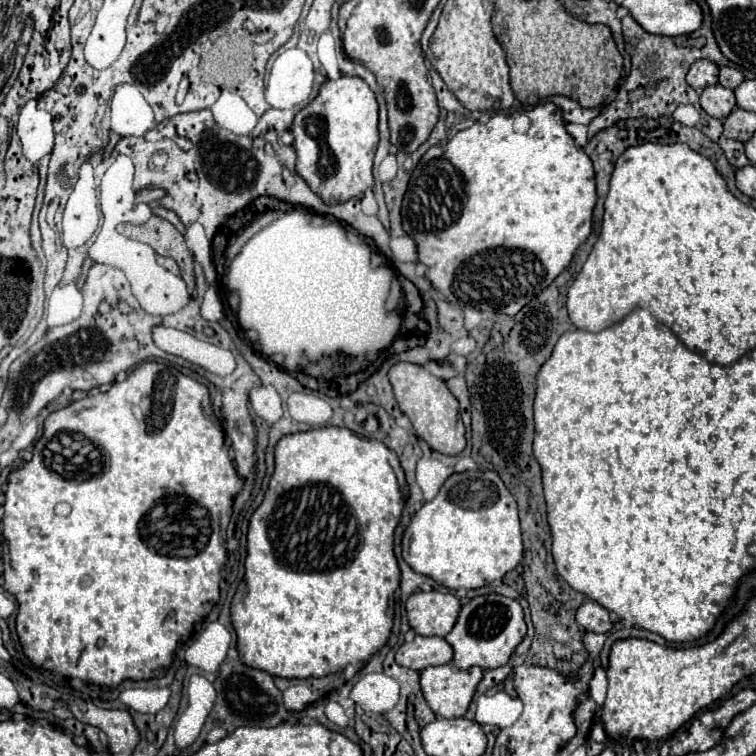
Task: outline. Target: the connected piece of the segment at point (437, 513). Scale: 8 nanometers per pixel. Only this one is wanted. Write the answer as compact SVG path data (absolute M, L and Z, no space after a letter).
M464 471L454 473L446 479L436 499L422 505L422 509L412 517L406 535L412 539L406 563L420 575L432 577L436 583L448 589L478 589L502 579L522 561L522 533L518 507L512 493L504 487L502 479L494 471Z

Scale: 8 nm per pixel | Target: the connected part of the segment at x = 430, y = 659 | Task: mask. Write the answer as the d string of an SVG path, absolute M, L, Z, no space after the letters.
M416 635L412 643L404 643L396 651L396 663L416 671L422 671L430 665L450 663L452 657L454 657L454 649L442 637Z

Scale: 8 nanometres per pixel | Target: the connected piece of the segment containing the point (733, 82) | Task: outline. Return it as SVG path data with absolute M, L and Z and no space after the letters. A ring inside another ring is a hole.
M722 67L718 75L718 83L726 89L736 89L744 81L744 75L734 67Z

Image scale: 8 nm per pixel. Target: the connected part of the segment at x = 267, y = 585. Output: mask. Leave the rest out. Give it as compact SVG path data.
M320 427L304 433L286 435L278 441L274 453L276 453L276 469L270 487L264 495L262 505L254 511L250 519L244 581L232 599L232 627L236 629L238 635L238 653L248 667L266 671L272 677L284 677L284 679L326 677L330 673L342 671L350 663L356 665L370 661L370 657L374 657L390 637L394 625L394 593L400 587L400 567L394 555L394 531L400 523L402 509L406 505L408 485L394 451L390 451L382 441L360 439L350 429L344 427Z

